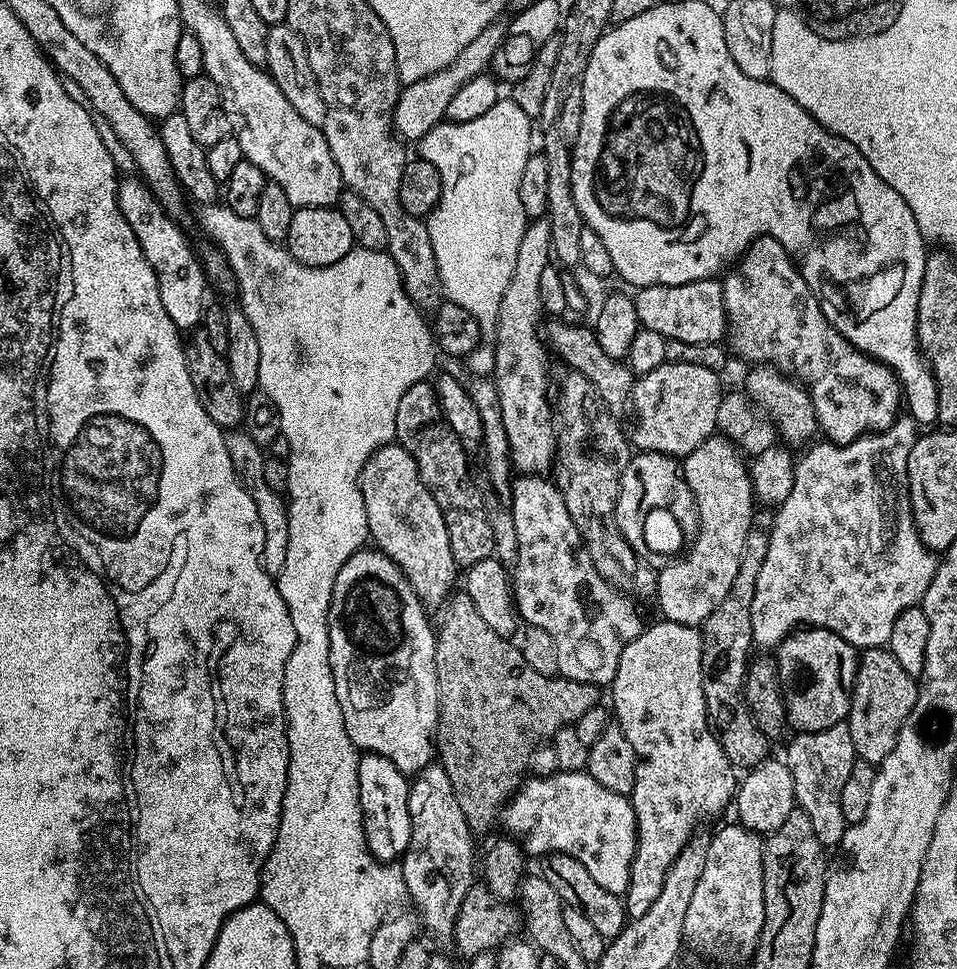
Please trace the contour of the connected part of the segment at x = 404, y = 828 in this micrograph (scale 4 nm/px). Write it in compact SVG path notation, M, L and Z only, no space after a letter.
M373 752L361 755L358 766L358 790L360 809L364 815L364 833L368 849L378 860L396 862L403 857L410 842L410 810L408 809L409 777L390 758L382 758Z

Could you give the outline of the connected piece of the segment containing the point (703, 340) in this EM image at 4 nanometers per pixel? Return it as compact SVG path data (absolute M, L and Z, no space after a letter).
M719 279L695 280L694 282L686 282L678 286L666 286L665 284L646 286L635 293L634 299L636 302L636 309L638 310L638 322L640 323L640 327L646 330L655 330L656 333L662 334L667 341L677 340L678 342L690 342L691 344L718 344L725 339L728 330L728 315L726 314L726 306L724 305L724 286Z

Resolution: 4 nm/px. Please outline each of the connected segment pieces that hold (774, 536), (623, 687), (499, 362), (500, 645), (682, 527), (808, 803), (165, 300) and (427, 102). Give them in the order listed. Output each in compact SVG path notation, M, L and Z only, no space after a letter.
M904 414L897 418L889 428L883 428L880 432L870 432L867 436L860 436L849 444L813 443L807 449L809 452L797 459L794 487L790 489L790 498L786 498L786 502L782 502L775 509L776 517L774 530L770 534L770 550L766 550L766 562L762 562L762 571L759 572L758 582L754 586L754 606L750 606L750 630L753 645L757 649L775 650L787 636L805 626L830 630L846 642L850 642L857 650L883 648L890 638L890 630L894 630L894 618L898 618L902 610L917 607L923 601L926 590L936 573L938 556L925 546L918 534L908 493L908 459L910 450L914 450L917 435L916 421L911 415Z
M663 618L657 619L657 621L657 624L649 623L644 631L638 634L638 638L631 640L626 646L626 650L622 650L622 658L618 658L618 670L614 674L610 685L610 691L612 691L611 711L614 713L615 719L616 716L620 719L618 721L618 727L621 732L626 734L630 746L634 746L634 754L636 755L636 777L634 778L634 790L630 797L632 809L634 810L634 818L636 819L636 849L634 850L634 862L630 866L628 889L625 890L622 897L625 913L634 920L642 918L642 914L646 914L646 910L650 910L650 906L654 906L654 901L657 900L658 894L662 891L662 882L666 882L666 870L670 870L674 858L678 858L682 846L686 846L686 842L692 837L692 833L703 825L700 823L707 816L718 815L727 804L729 807L733 803L738 787L738 776L735 776L737 773L734 771L734 765L726 758L726 754L720 745L720 738L712 731L712 726L708 722L706 698L702 690L702 650L704 649L704 637L701 629L691 624L679 624L678 622L670 622Z
M533 219L522 235L513 277L510 278L510 286L506 287L506 292L502 296L497 314L496 357L494 358L492 376L498 392L498 406L502 414L502 426L506 426L508 453L512 456L513 469L520 474L528 474L533 470L540 474L547 473L547 468L549 471L556 459L558 428L554 423L554 404L550 399L550 392L548 396L548 356L550 357L550 352L542 339L542 320L540 324L542 309L540 307L540 295L538 294L542 270L546 270L550 266L551 251L551 228L546 225L546 219Z
M456 590L449 595L443 604L439 605L438 612L440 617L435 617L434 631L436 633L436 673L438 674L438 694L440 695L440 713L436 723L436 738L434 741L434 752L438 757L439 763L444 765L446 775L450 778L450 786L454 786L454 794L458 798L458 806L462 806L462 814L466 814L468 829L474 834L488 832L492 828L492 823L497 823L498 817L503 813L505 804L512 799L513 792L520 787L528 772L528 759L535 748L541 747L557 730L565 726L575 725L586 710L590 710L595 704L601 703L601 689L595 684L586 682L574 682L562 675L543 676L534 670L526 662L526 658L520 652L519 647L509 637L494 634L486 626L486 621L478 614L478 609L474 607L474 602L470 602L468 593L463 590Z
M637 451L628 461L626 470L622 470L620 488L622 489L622 500L638 500L644 494L680 496L678 500L662 500L662 504L652 504L652 508L646 510L642 524L640 524L640 548L638 550L642 550L642 553L644 553L644 544L652 546L654 554L671 553L672 548L681 546L682 539L695 539L700 519L696 513L694 494L690 494L690 486L684 480L684 469L677 457L667 456L661 452Z
M847 723L830 726L817 732L802 732L787 741L786 763L794 778L796 808L810 818L814 834L825 849L835 849L842 842L842 834L847 830L846 818L842 818L842 785L850 778L850 770L858 759L854 742L850 742Z
M124 178L116 185L118 206L122 210L122 218L130 222L130 230L134 230L134 238L138 238L138 246L142 246L142 254L146 254L146 262L156 272L158 278L158 294L162 294L162 306L166 306L166 314L170 314L170 322L174 322L181 330L192 330L203 321L206 299L206 277L200 257L194 251L188 236L177 221L170 219L166 209L158 202L143 179Z
M493 22L486 26L486 30L482 30L482 34L478 34L478 38L474 38L474 42L470 42L470 46L462 50L462 54L455 56L442 70L401 87L400 97L392 115L393 129L401 141L420 140L431 132L433 135L440 128L446 117L446 106L450 106L450 98L454 98L454 94L458 94L458 90L462 90L462 86L470 82L470 78L481 75L491 65L498 46L502 46L505 31L503 23L500 25L500 22Z

